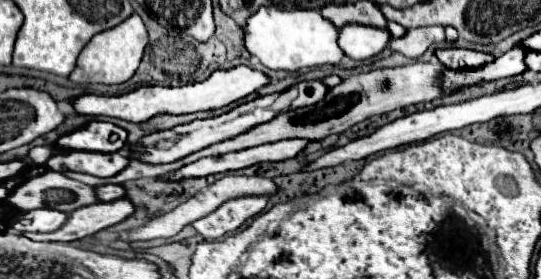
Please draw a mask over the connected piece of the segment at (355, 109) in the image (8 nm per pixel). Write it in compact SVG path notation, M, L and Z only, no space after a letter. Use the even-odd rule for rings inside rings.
M412 62L406 66L396 66L396 68L376 68L370 72L360 72L360 74L352 74L346 80L342 80L342 84L334 86L332 90L328 90L326 98L320 100L314 106L304 106L304 108L296 108L296 110L288 110L284 114L278 114L276 118L272 118L272 122L264 122L260 126L254 126L252 130L238 134L236 138L224 140L224 142L216 142L204 150L198 150L194 154L188 154L186 158L180 158L176 162L170 164L144 164L138 160L130 160L130 164L114 176L114 184L124 184L128 180L136 180L136 178L160 178L168 172L174 172L190 162L196 162L200 158L206 156L222 156L228 152L238 152L238 150L246 150L246 148L254 148L260 144L272 144L272 142L280 142L280 140L292 140L292 138L306 138L310 142L314 140L324 140L330 134L342 134L348 128L352 128L354 124L374 116L374 114L386 114L392 112L396 108L406 108L412 104L420 104L420 102L430 102L430 100L438 100L442 96L446 96L448 92L442 88L442 76L444 72L444 64L440 62Z

